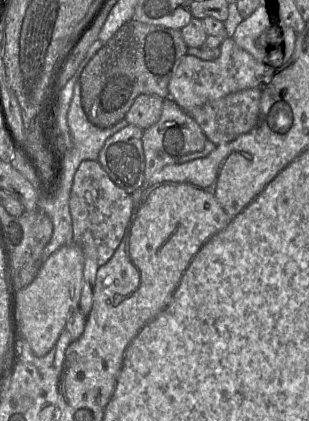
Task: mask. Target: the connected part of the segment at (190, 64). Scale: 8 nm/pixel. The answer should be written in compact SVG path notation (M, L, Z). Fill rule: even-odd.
M228 37L221 43L220 56L216 60L203 60L195 55L185 55L173 74L169 82L169 97L184 111L193 110L204 104L221 99L229 94L239 92L246 89L259 89L263 91L272 81L275 72L282 69L273 69L258 62L250 53L240 48L232 39Z

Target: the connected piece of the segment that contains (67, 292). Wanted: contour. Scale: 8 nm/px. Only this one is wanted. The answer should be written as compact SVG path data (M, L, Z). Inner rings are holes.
M76 244L61 247L53 253L41 266L36 278L26 288L17 292L17 322L20 339L25 339L33 354L37 357L45 356L56 343L65 329L70 316L80 310L79 303L83 287L84 255Z

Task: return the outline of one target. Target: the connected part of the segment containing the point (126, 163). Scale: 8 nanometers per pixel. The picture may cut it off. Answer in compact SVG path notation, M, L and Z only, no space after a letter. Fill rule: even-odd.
M125 126L106 140L97 160L115 185L129 195L144 183L143 131Z

